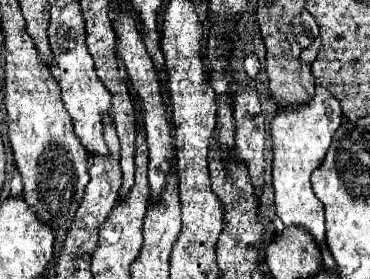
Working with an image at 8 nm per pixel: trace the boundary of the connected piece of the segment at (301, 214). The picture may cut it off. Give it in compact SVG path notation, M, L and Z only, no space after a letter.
M317 87L315 97L311 99L311 103L295 107L295 109L281 109L277 113L277 117L271 121L271 137L273 137L273 189L275 189L275 207L277 207L277 215L281 217L281 221L287 227L301 227L305 229L313 241L317 243L317 247L325 245L325 223L323 223L323 207L321 201L315 197L313 189L311 189L311 173L321 167L327 149L331 145L333 133L339 129L341 125L341 107L337 103L337 99L325 91L323 87Z

